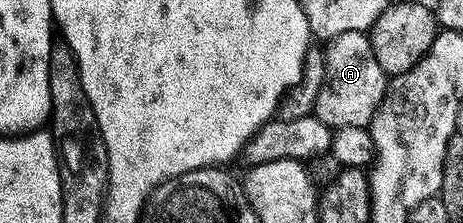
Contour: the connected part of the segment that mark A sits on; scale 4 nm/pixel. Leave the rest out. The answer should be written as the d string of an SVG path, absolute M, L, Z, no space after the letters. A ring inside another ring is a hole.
M352 31L331 38L323 49L323 86L312 114L332 130L344 126L367 127L386 92L388 77L380 69L366 32Z

